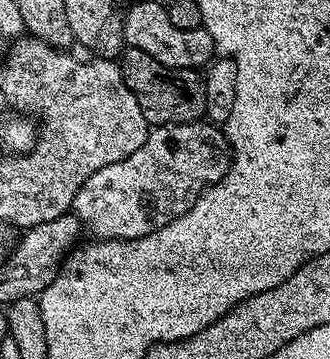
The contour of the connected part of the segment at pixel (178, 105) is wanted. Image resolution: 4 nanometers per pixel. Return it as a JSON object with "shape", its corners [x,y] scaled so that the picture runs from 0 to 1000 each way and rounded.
{"shape":[[[385,128],[379,139],[382,145],[373,148],[370,164],[364,162],[370,212],[388,237],[388,248],[400,248],[412,281],[424,281],[424,304],[458,357],[497,354],[536,343],[597,343],[621,323],[624,237],[615,212],[597,195],[500,187],[497,181],[485,181],[485,170],[448,159],[448,148],[436,148],[424,136]]]}

